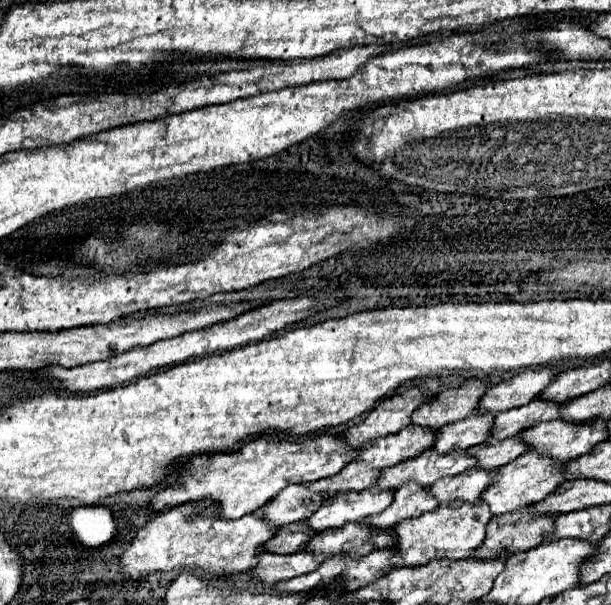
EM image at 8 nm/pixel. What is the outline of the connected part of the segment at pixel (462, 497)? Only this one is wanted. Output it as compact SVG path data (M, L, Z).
M470 468L468 472L462 472L458 476L436 480L428 488L428 492L440 504L450 504L450 508L458 508L458 504L462 502L476 502L494 476L496 476L496 470Z

